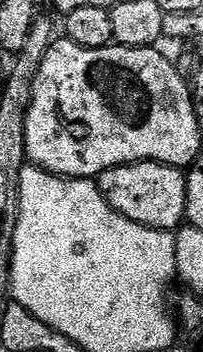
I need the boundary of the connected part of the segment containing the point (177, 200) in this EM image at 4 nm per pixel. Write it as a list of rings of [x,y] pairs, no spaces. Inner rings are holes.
[[[134,162],[106,170],[97,179],[105,200],[121,216],[154,230],[178,231],[187,217],[187,174],[178,166]]]

